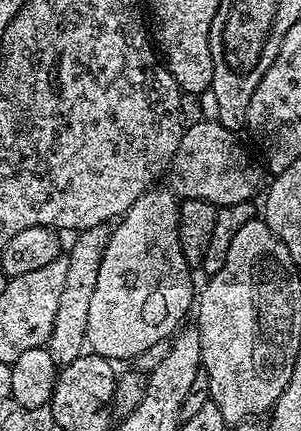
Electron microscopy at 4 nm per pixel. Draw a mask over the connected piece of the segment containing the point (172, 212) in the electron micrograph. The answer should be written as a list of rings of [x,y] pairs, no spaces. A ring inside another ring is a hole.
[[[204,118],[198,119],[198,124],[193,124],[184,129],[181,134],[181,141],[179,142],[179,150],[177,157],[173,159],[171,165],[171,177],[173,176],[173,188],[178,192],[178,196],[169,188],[161,188],[162,186],[154,186],[148,192],[143,193],[139,199],[125,211],[125,215],[116,221],[115,227],[109,233],[109,241],[105,247],[103,254],[103,262],[99,266],[99,274],[95,282],[95,294],[91,297],[91,310],[87,314],[87,344],[96,355],[106,356],[107,359],[120,362],[132,361],[133,357],[143,354],[143,350],[151,350],[151,346],[155,346],[155,342],[160,340],[169,340],[186,323],[185,315],[190,315],[191,309],[195,304],[195,288],[193,292],[193,280],[189,277],[191,272],[191,265],[183,258],[183,246],[179,246],[179,214],[177,213],[179,207],[179,197],[188,198],[191,200],[208,200],[210,198],[218,198],[217,196],[229,196],[225,198],[240,198],[242,201],[249,202],[254,198],[253,195],[260,193],[263,188],[263,180],[261,184],[261,172],[253,165],[251,157],[245,153],[243,145],[237,141],[238,137],[234,133],[229,132],[218,124],[216,120],[206,120]]]

